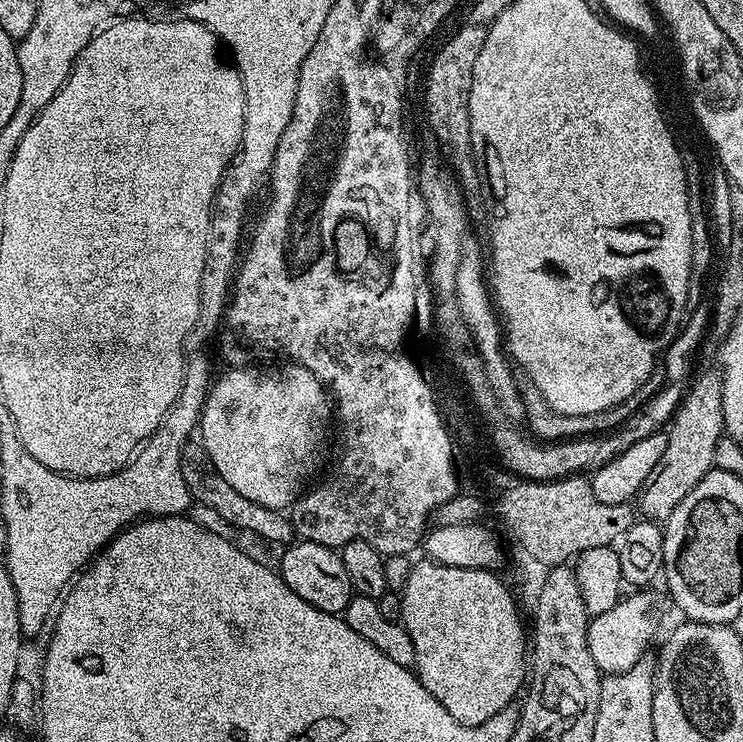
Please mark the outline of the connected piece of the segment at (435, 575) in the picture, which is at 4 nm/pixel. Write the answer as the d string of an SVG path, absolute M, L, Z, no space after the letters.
M433 560L413 563L406 578L401 600L400 619L414 642L416 677L438 698L441 708L457 724L478 726L498 710L513 703L526 684L526 624L520 621L516 600L508 588L487 568L442 566Z

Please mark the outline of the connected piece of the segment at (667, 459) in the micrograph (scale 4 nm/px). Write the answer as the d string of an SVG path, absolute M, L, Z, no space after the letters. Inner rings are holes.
M713 370L698 376L691 381L684 399L679 401L677 408L680 409L673 414L672 425L666 428L666 454L662 454L658 466L650 470L650 478L638 493L638 501L649 512L645 512L649 517L667 519L674 506L678 506L678 502L682 502L682 498L686 498L686 494L690 494L690 490L694 490L698 482L702 482L706 473L713 469L714 446L725 435L721 373Z

